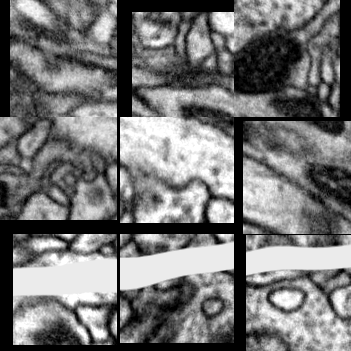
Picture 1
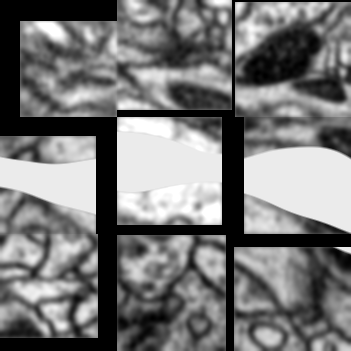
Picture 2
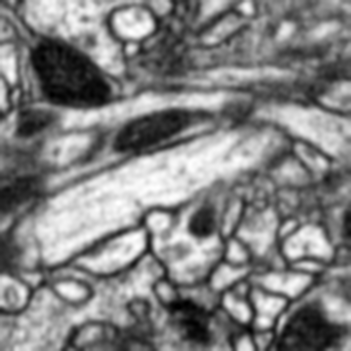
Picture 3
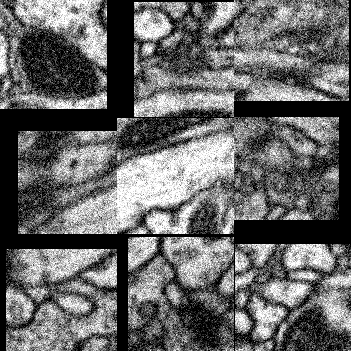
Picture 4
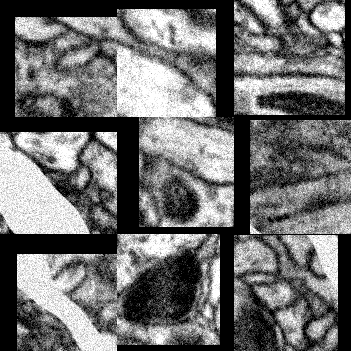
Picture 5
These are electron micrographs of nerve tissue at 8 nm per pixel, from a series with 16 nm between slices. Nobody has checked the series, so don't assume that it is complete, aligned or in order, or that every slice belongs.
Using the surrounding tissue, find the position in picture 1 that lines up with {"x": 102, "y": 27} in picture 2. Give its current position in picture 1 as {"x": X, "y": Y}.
{"x": 88, "y": 11}

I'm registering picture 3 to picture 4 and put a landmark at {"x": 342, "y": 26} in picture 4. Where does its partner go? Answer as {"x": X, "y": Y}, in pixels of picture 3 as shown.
{"x": 344, "y": 42}

